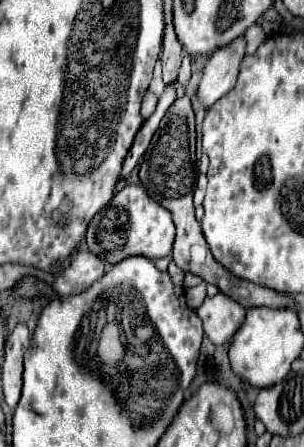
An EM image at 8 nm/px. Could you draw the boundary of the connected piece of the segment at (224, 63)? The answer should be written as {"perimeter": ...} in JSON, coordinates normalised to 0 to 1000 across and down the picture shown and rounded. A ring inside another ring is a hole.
{"perimeter":[[[780,85],[753,103],[734,103],[688,125],[648,197],[648,224],[674,246],[688,246],[688,237],[701,237],[734,210],[747,210],[773,192],[799,116],[806,94],[799,85]]]}

